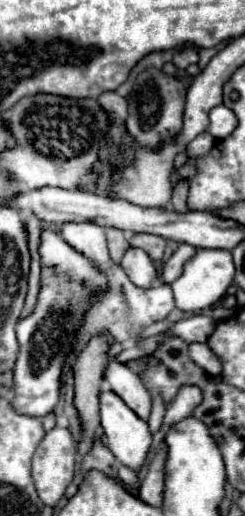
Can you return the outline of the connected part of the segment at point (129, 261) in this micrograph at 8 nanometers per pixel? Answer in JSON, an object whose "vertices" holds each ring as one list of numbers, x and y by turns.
{"vertices":[[127,248,127,252,121,258,121,268,139,288,151,288,159,276,149,254,141,248]]}

